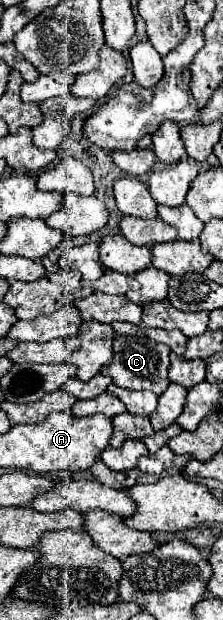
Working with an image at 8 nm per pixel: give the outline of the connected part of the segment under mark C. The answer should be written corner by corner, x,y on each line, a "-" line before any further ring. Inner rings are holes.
116,336
114,338
114,360
106,368
102,368
102,372
108,374
112,382
120,388
150,390
160,396
170,384
168,354
170,354
170,348
166,348
166,344
158,344
150,340
148,336

